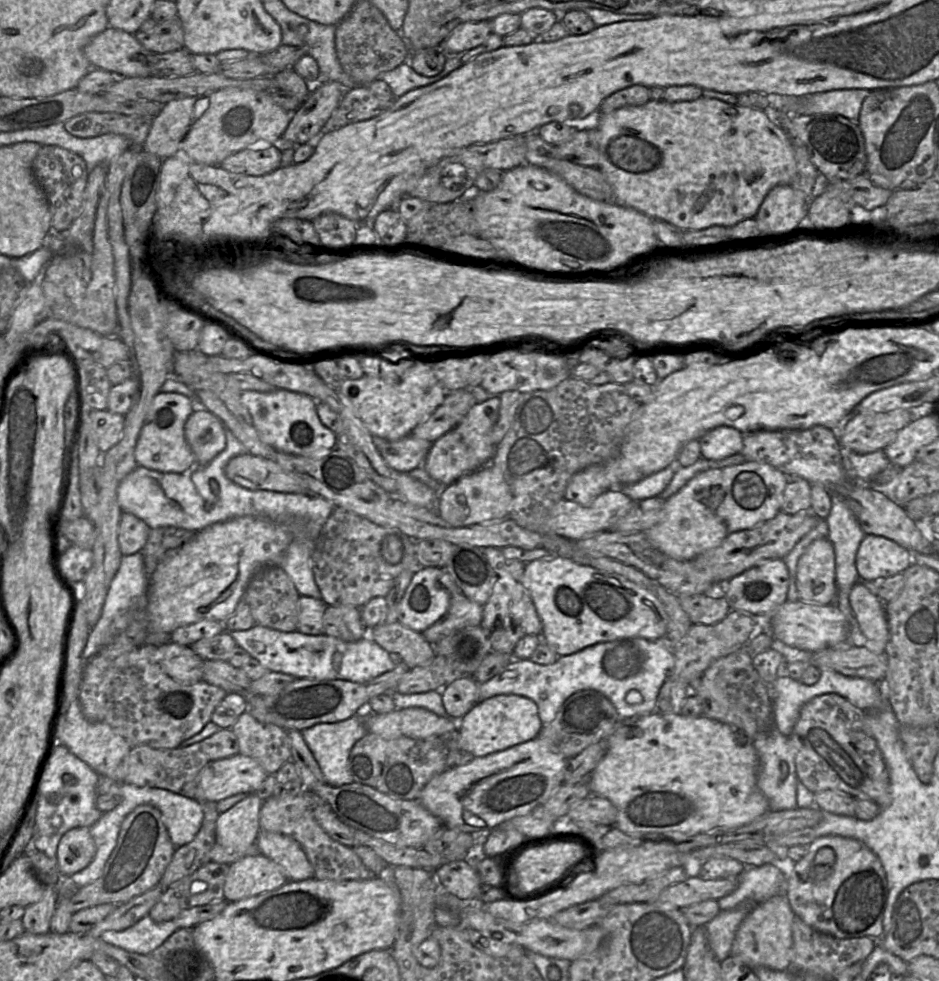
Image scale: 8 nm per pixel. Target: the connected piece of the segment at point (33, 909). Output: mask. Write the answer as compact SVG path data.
M45 886L41 900L25 907L22 922L26 933L43 935L50 932L50 923L58 899L59 895L55 887Z

